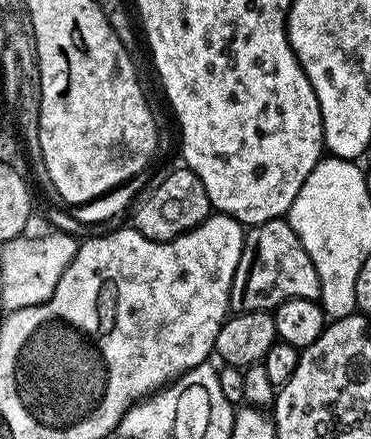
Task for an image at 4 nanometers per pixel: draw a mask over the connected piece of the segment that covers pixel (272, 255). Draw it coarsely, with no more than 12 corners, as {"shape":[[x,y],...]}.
{"shape":[[287,218],[247,228],[230,307],[320,298]]}

